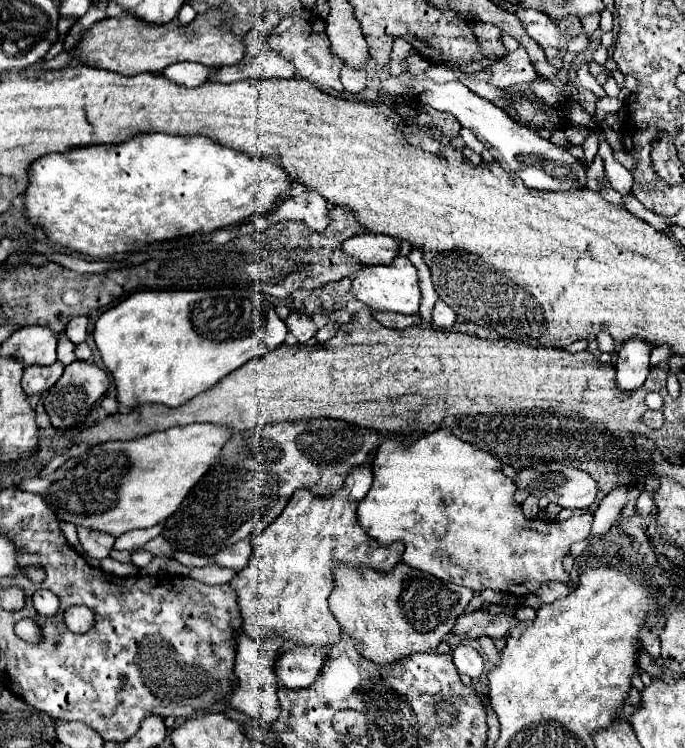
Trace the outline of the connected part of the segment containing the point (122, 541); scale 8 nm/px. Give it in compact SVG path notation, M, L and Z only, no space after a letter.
M155 525L151 529L135 529L135 531L127 531L125 535L121 535L113 549L141 549L147 541L151 541L153 537L161 535L163 531L163 525Z

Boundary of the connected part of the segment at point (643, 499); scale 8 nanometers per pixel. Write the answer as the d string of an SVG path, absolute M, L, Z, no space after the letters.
M643 491L641 497L637 499L637 513L639 513L639 515L647 515L647 513L651 513L653 509L655 509L655 503L653 503L651 493Z

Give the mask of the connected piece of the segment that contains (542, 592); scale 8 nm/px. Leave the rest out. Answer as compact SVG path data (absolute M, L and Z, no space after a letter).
M559 581L545 583L545 585L537 591L537 595L539 595L539 599L541 599L543 603L553 603L553 601L557 601L557 599L561 599L561 597L567 597L567 593L569 593L569 585L567 585L567 583L559 583Z

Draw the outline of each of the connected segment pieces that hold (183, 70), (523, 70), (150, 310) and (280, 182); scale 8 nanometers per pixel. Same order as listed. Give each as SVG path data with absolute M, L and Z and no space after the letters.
M175 63L175 65L163 70L162 74L173 83L197 87L197 85L205 83L205 77L211 71L213 71L213 67L203 67L203 65L197 65L197 63Z
M519 47L517 51L505 55L499 63L491 65L491 85L505 89L509 85L519 85L519 83L531 83L537 79L537 71L529 63L529 57L525 53L525 47Z
M215 287L197 291L135 291L119 305L107 309L95 323L93 339L117 387L117 401L125 409L147 403L179 407L211 389L241 365L277 349L287 337L287 327L275 313L269 295L255 295L245 287Z
M151 133L151 135L139 135L133 137L125 143L117 145L93 145L93 147L83 147L83 149L73 149L67 153L55 153L55 155L45 155L37 161L31 163L29 167L29 187L25 191L25 213L33 225L43 227L47 237L67 249L73 249L77 253L89 255L93 259L109 259L123 253L134 252L140 248L145 248L156 242L174 240L181 235L191 235L191 233L211 233L215 229L223 229L229 225L239 225L247 221L253 215L269 213L277 199L285 195L291 189L291 179L287 177L285 169L277 163L271 161L269 157L265 159L255 159L247 157L247 153L239 153L237 149L227 149L225 145L217 145L217 141L211 141L209 137L203 135L163 135L163 133Z

